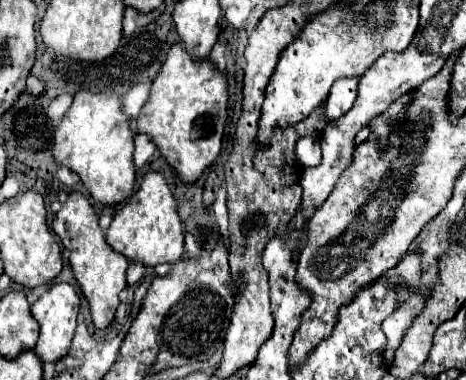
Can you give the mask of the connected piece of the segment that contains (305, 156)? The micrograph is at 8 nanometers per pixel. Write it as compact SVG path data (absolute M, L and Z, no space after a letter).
M304 136L296 142L296 158L302 166L316 166L322 159L320 144L316 144L316 136Z

